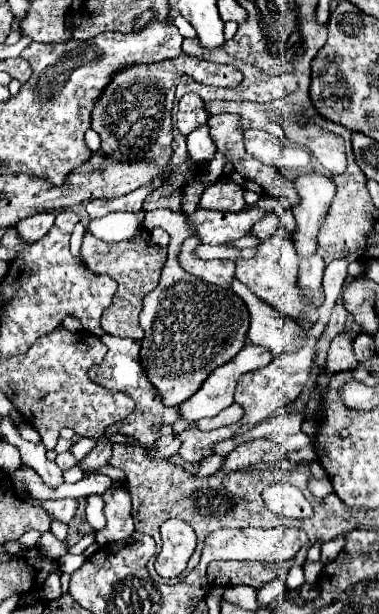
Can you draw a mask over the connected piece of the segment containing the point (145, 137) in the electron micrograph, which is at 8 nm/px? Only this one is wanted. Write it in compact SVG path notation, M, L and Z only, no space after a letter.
M182 53L180 56L162 60L154 64L134 64L128 68L118 70L116 74L112 74L112 80L108 82L108 86L104 88L104 92L100 94L100 98L96 100L94 112L92 112L92 128L100 134L102 140L102 150L106 156L118 160L118 162L154 162L158 168L168 166L170 156L172 156L172 106L174 106L174 94L176 94L176 86L180 82L180 78L188 74L194 80L202 82L204 85L234 88L242 82L242 72L238 68L234 68L232 64L216 64L214 62L200 60L200 58L192 58Z

